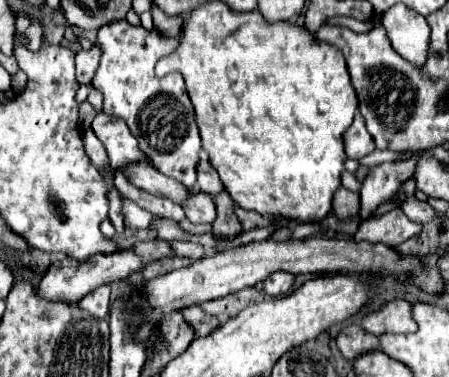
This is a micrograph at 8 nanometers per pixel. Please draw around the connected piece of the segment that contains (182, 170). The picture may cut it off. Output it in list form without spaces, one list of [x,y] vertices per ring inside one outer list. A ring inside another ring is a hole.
[[[121,20],[105,24],[105,28],[97,32],[97,44],[101,48],[101,62],[91,86],[103,94],[103,112],[127,122],[153,168],[185,184],[189,190],[195,188],[195,166],[199,160],[201,138],[183,76],[173,72],[165,78],[155,78],[155,64],[177,48],[179,38],[165,38],[157,30],[147,32],[143,26],[131,26]]]

